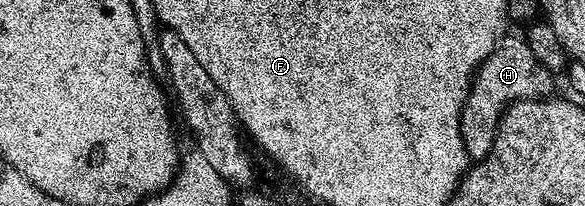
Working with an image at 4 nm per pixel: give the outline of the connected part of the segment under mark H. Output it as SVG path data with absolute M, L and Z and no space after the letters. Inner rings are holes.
M523 36L500 38L495 51L483 61L472 79L472 87L468 90L466 103L460 116L460 134L469 158L473 162L481 161L494 147L496 132L504 110L514 101L534 101L544 99L553 92L554 75L538 59L534 59L534 51L530 51L527 40Z

